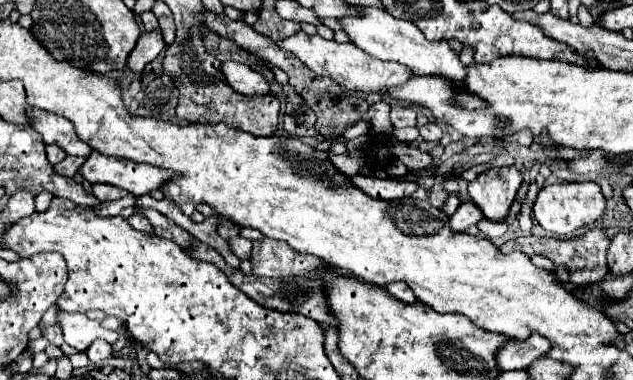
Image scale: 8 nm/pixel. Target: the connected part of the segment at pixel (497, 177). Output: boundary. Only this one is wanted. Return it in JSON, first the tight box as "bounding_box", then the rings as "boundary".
{"bounding_box":[468,166,522,222],"boundary":[[[514,166],[490,168],[482,172],[474,182],[470,182],[468,194],[486,220],[502,222],[506,220],[520,186],[522,176]]]}

